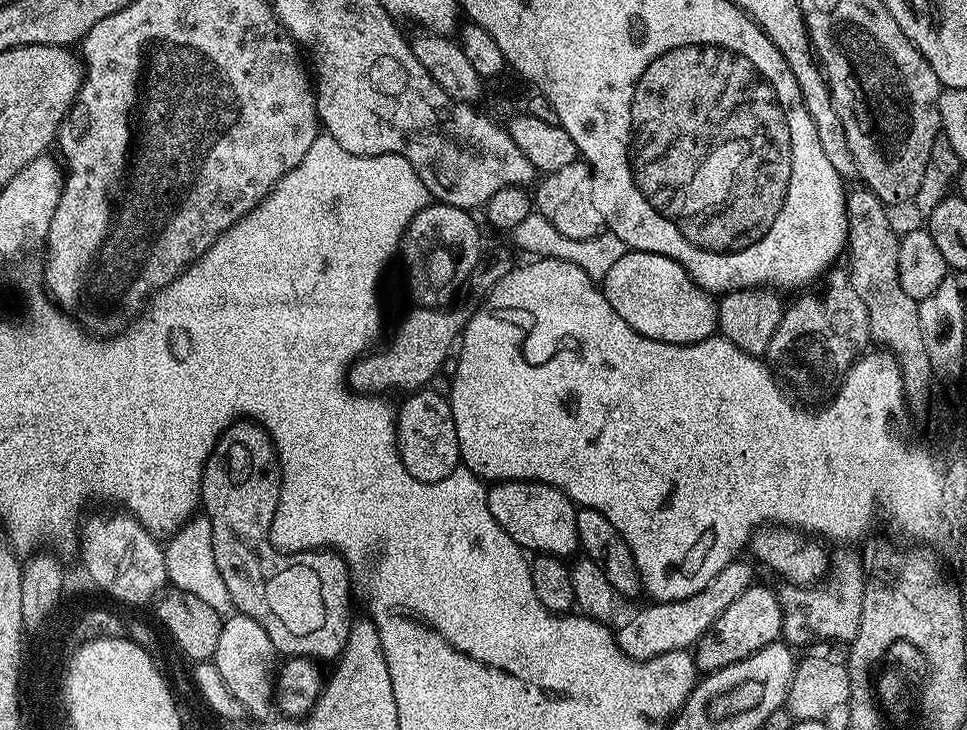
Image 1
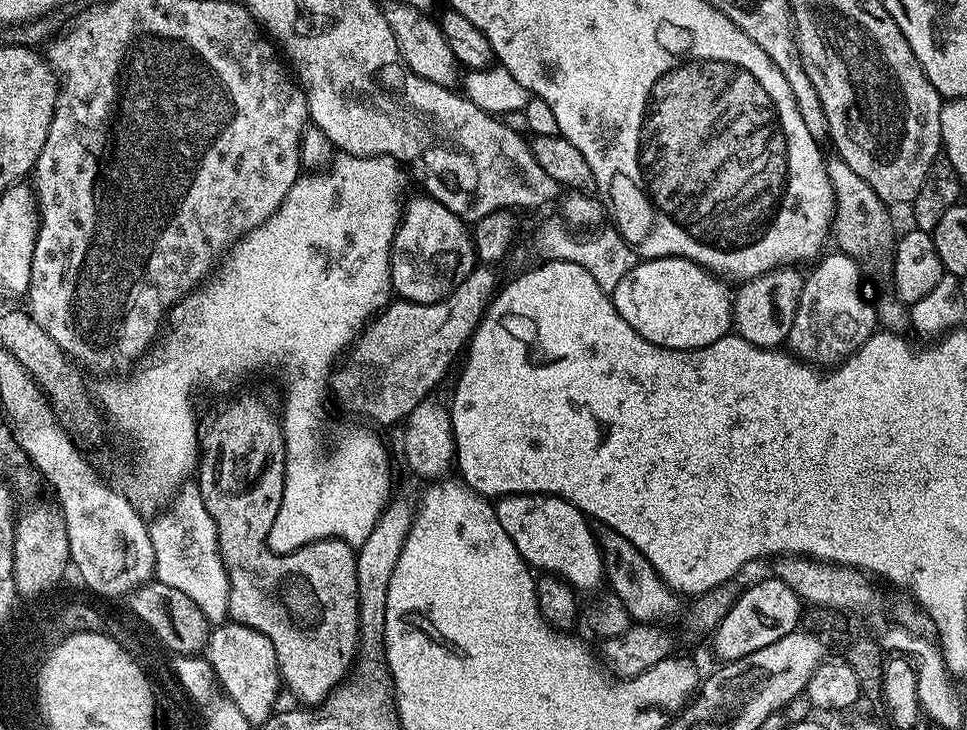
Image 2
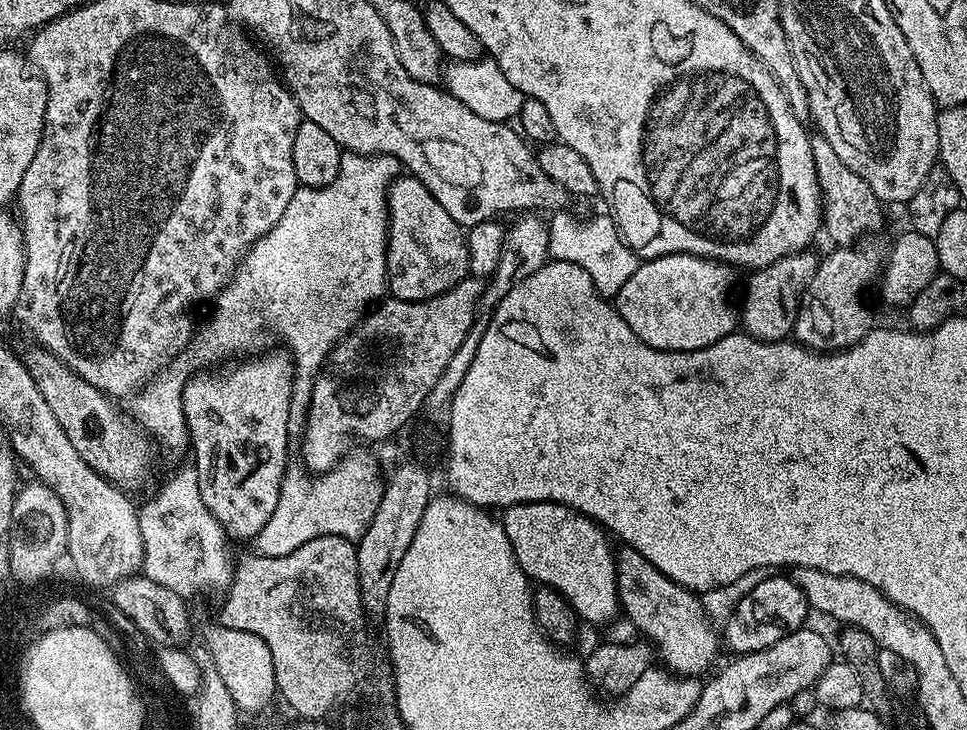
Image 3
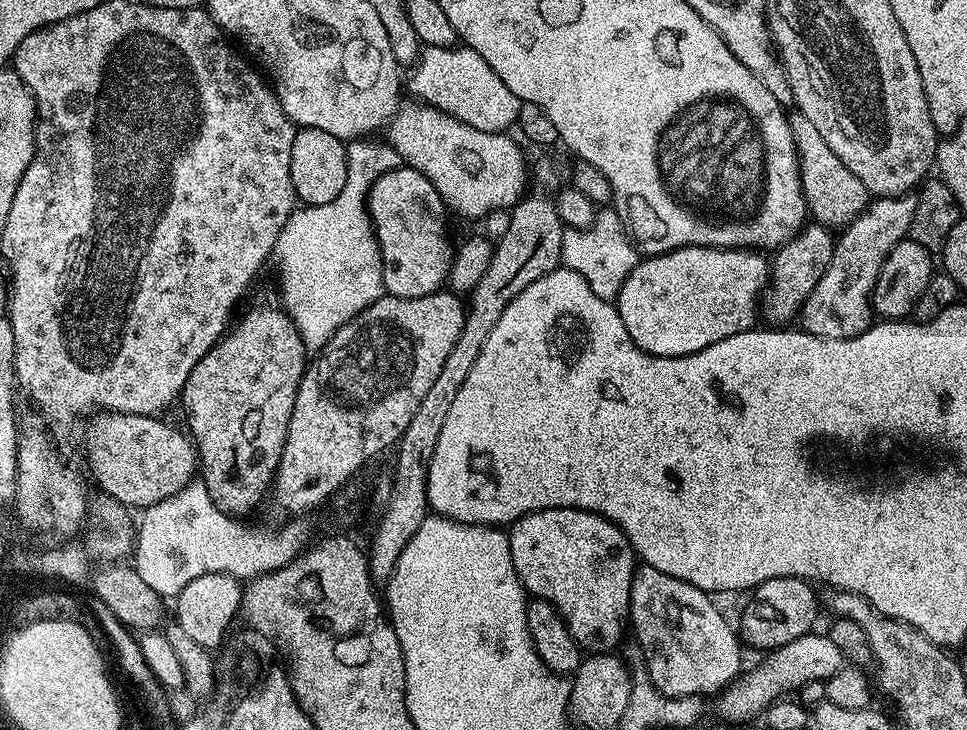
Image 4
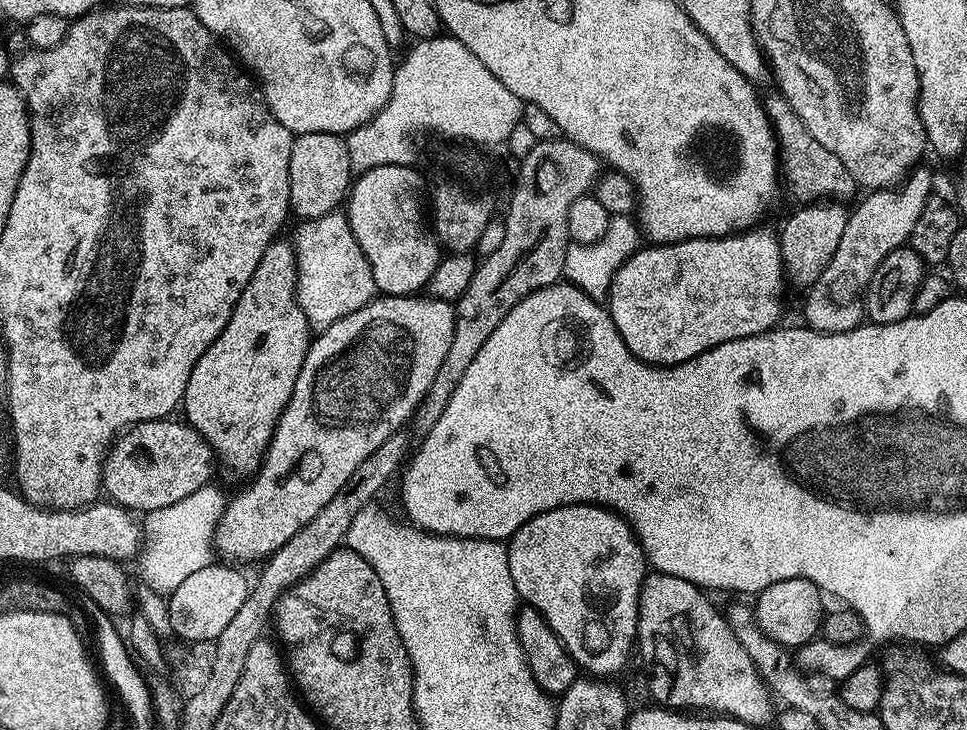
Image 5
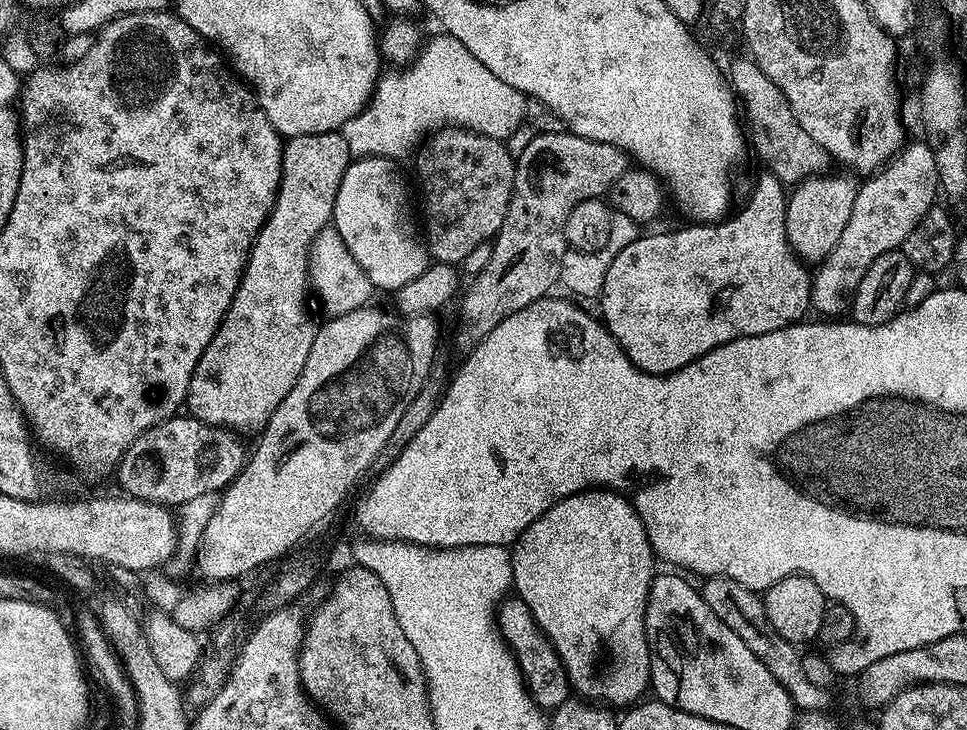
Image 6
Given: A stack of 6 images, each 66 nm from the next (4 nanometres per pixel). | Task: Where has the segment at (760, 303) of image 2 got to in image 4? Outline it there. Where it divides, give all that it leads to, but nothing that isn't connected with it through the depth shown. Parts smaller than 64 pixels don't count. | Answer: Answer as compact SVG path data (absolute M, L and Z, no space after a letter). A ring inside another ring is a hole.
M815 222L805 223L794 238L775 249L770 260L768 283L762 293L762 320L765 325L788 326L795 316L797 319L801 315L806 298L810 298L810 290L814 290L818 278L826 274L826 266L830 266L835 249L833 233Z

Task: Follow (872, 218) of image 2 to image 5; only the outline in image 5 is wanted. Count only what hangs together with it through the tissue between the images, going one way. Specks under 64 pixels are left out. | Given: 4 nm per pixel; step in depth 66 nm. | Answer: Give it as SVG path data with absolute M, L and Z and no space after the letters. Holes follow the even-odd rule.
M779 94L764 96L762 100L764 113L767 114L772 130L776 134L778 145L778 168L782 173L782 180L792 187L794 195L800 202L820 202L825 198L831 198L836 202L847 201L847 196L858 192L855 178L842 166L838 154L830 154L822 142L814 142L802 126L802 118L794 114L794 110L786 102L786 98Z

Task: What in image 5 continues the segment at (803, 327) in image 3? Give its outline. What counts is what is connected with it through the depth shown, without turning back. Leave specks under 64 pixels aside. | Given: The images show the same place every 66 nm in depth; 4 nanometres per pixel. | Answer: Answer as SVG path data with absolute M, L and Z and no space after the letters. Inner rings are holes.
M917 166L908 174L907 180L895 188L877 188L869 191L868 196L855 209L848 213L846 230L842 230L842 238L838 241L838 250L834 250L834 258L830 258L830 266L822 270L822 278L814 282L807 289L804 300L804 320L807 327L815 332L849 332L860 327L865 319L864 292L868 289L870 278L874 278L874 270L878 270L880 263L896 248L903 248L911 241L912 231L926 206L926 202L933 195L932 172L925 166Z

